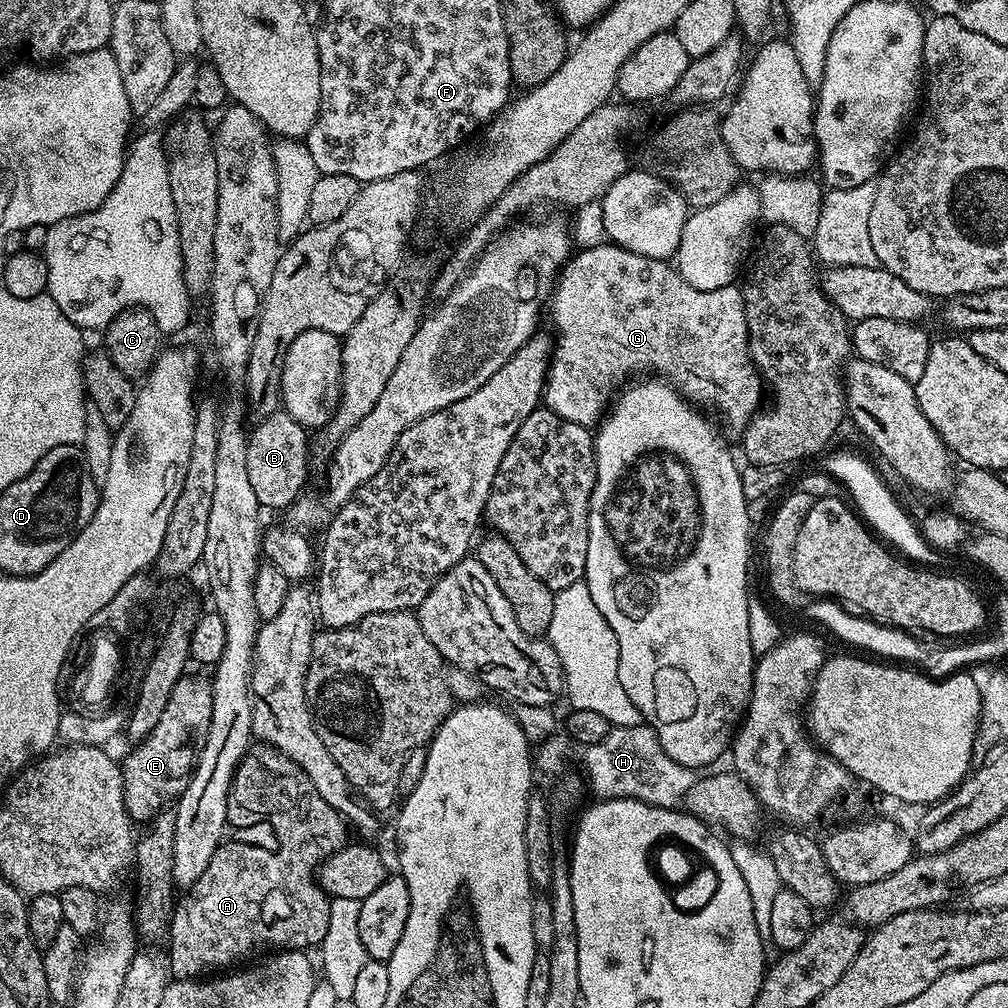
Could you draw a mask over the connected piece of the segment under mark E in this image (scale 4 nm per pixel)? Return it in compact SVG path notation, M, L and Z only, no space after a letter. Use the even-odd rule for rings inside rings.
M192 674L185 675L178 686L174 686L170 702L166 702L162 722L158 722L148 737L135 745L131 749L132 753L122 760L124 805L133 821L151 821L157 813L180 799L192 777L200 746L210 730L211 717L211 683L207 679L195 680Z

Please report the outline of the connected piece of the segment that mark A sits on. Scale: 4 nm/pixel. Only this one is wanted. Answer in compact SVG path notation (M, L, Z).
M260 742L255 746L249 747L248 751L244 754L244 759L241 760L240 765L236 768L235 776L232 777L232 789L228 792L228 824L231 825L233 829L237 830L246 827L248 824L262 823L264 821L268 821L270 826L276 831L277 840L280 843L280 847L276 851L286 864L280 862L280 864L276 866L276 860L274 860L274 858L270 858L268 864L262 864L262 862L264 862L262 858L266 858L266 856L258 856L258 848L237 842L230 842L230 844L228 844L229 842L221 843L220 847L214 850L214 858L210 858L210 866L206 866L206 870L202 870L198 882L194 882L186 889L183 895L181 895L184 897L182 897L181 900L179 897L179 899L175 901L172 909L172 918L168 925L168 934L166 937L166 945L168 944L168 948L166 947L166 955L168 957L168 966L171 975L175 977L175 979L190 980L203 977L205 974L215 973L217 970L227 969L229 966L232 966L227 966L227 964L232 964L235 960L242 959L255 944L273 944L273 949L276 950L304 950L309 947L307 944L320 946L323 939L326 938L326 932L329 929L330 923L331 899L328 893L325 892L314 879L314 869L323 861L325 856L332 856L339 848L343 848L345 844L349 843L349 825L346 823L344 817L338 814L338 810L334 810L330 806L330 802L326 802L321 798L318 794L318 790L314 786L314 782L310 782L308 775L299 768L290 757L286 754L282 754L278 749L273 748L271 744Z

